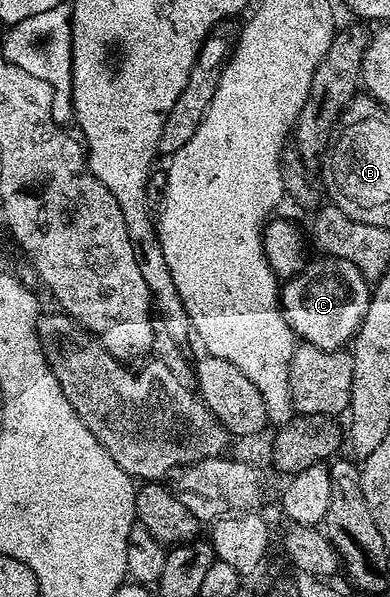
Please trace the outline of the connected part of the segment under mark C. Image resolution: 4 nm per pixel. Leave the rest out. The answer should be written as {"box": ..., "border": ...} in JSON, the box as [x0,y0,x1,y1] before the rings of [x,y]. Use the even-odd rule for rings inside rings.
{"box":[279,256,371,350],"border":[[[321,256],[318,259],[318,262],[310,261],[302,273],[284,279],[279,290],[279,305],[285,314],[287,324],[298,339],[314,345],[315,348],[340,350],[352,343],[353,335],[361,327],[361,321],[369,307],[371,282],[363,276],[363,272],[359,272],[359,268],[355,268],[355,264],[351,264],[351,260],[328,256]]]}

